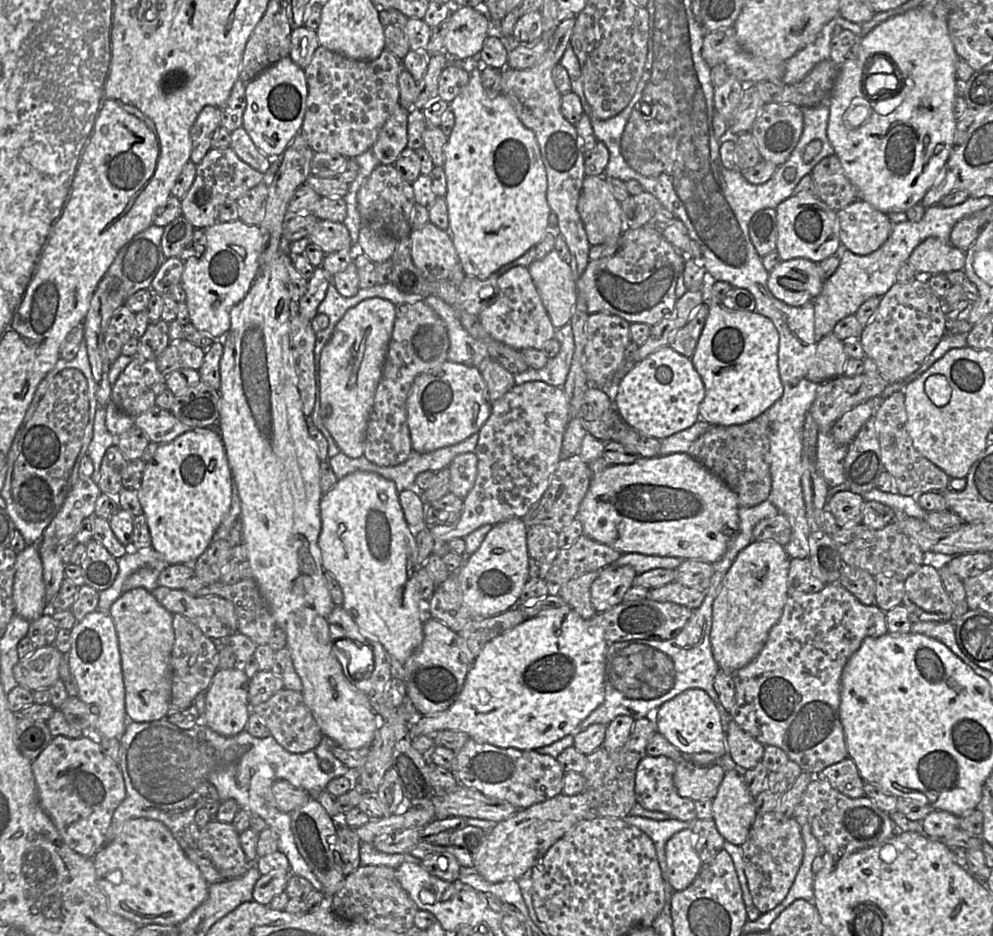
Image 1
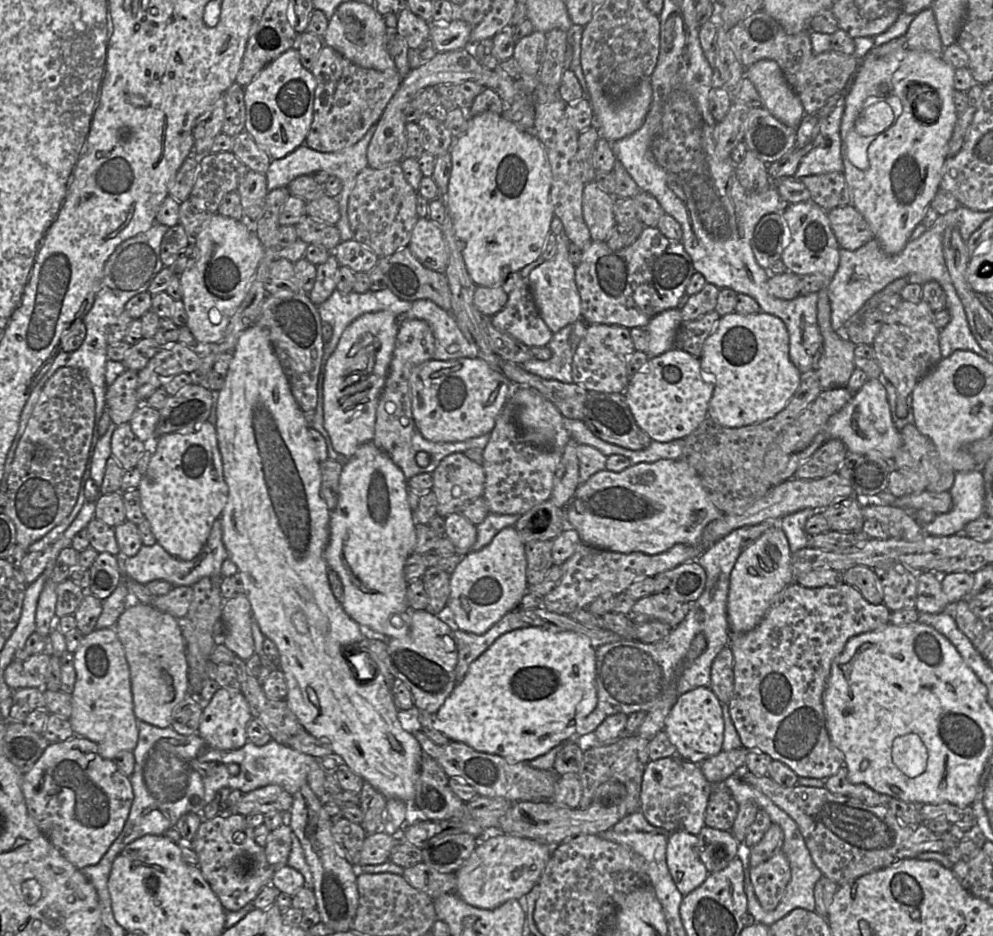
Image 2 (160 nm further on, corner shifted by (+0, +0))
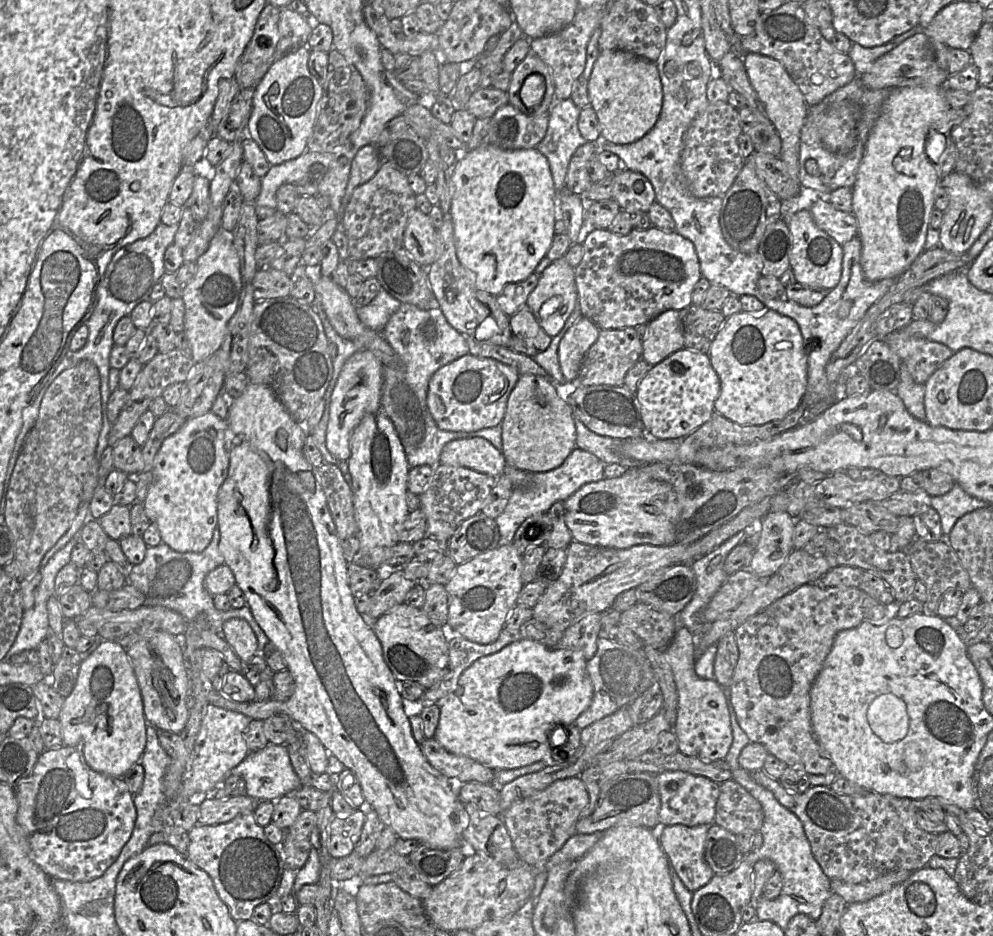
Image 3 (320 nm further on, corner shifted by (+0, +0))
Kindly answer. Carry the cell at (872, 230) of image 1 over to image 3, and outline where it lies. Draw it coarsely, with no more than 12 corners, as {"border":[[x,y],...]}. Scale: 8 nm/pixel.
{"border":[[818,199],[809,212],[819,229],[844,245],[858,235],[853,213]]}

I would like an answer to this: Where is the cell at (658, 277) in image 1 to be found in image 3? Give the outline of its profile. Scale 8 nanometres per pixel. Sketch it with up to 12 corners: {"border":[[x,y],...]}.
{"border":[[595,229],[575,268],[601,330],[692,304],[693,243]]}

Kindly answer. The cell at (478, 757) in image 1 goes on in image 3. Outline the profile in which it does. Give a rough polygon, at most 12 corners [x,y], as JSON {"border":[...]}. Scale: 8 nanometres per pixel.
{"border":[[435,738],[420,746],[428,762],[454,781],[494,784],[496,770],[451,753]]}

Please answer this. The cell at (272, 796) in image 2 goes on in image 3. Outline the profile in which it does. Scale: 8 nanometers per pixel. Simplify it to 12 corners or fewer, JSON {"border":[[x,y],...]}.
{"border":[[247,794],[199,799],[198,824],[217,825],[259,802]]}

